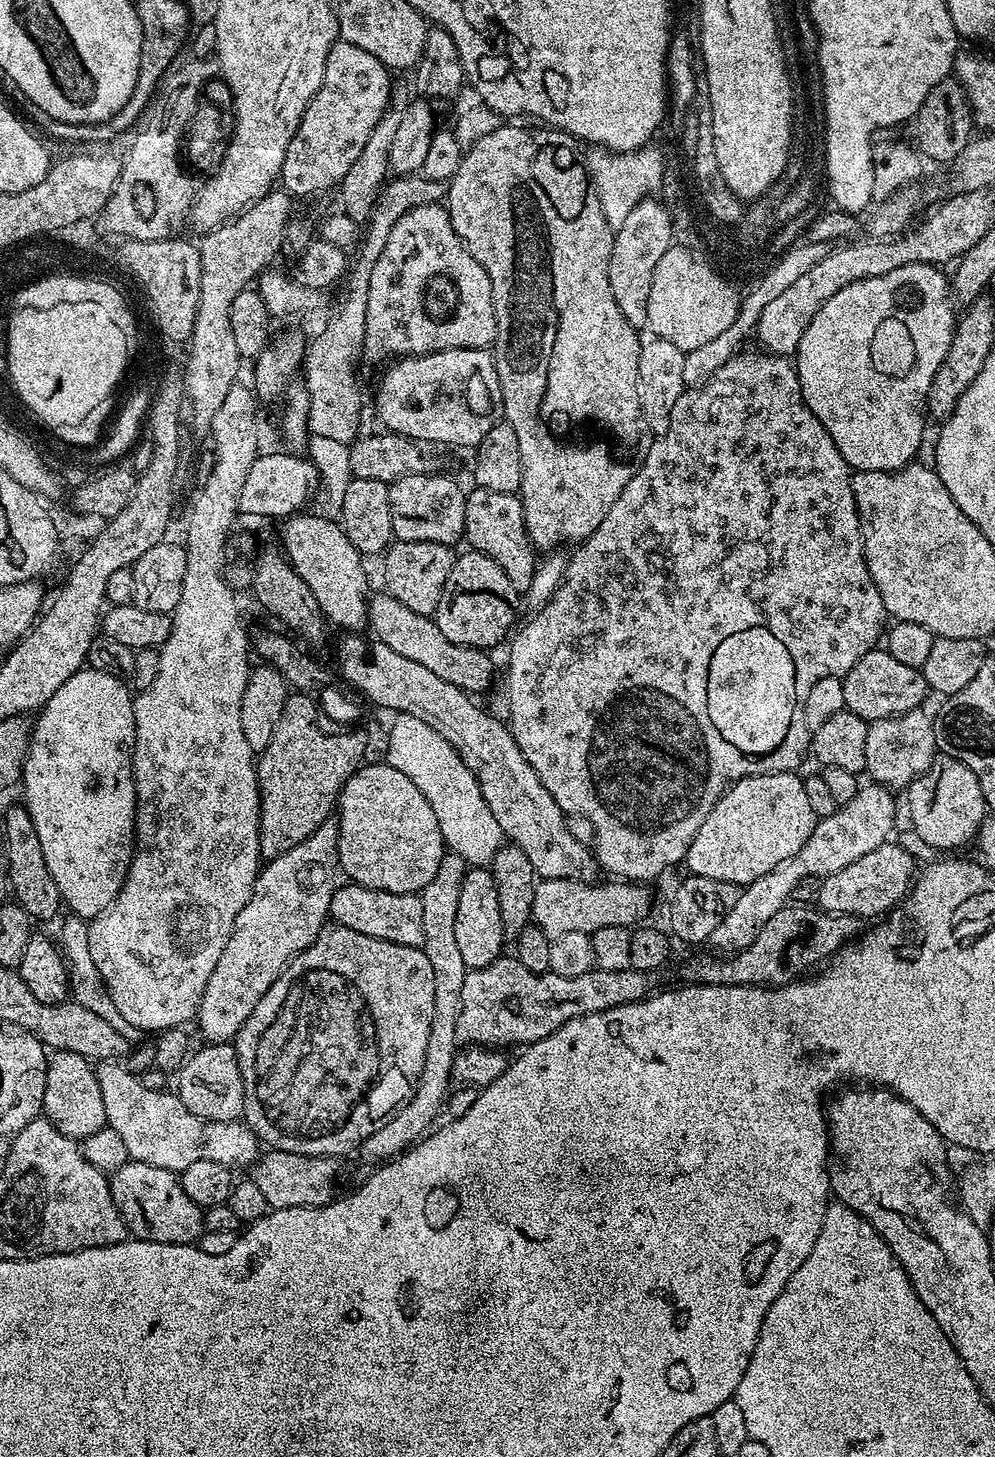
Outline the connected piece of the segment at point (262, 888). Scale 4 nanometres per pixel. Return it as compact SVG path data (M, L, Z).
M330 818L326 822L322 822L322 826L318 826L318 830L314 830L314 834L310 834L310 838L306 838L306 842L298 842L298 846L294 846L290 850L286 850L286 854L282 854L278 858L274 858L273 860L267 861L261 867L260 873L256 876L256 881L254 882L254 886L252 887L252 896L246 902L246 906L242 906L242 910L238 914L238 918L234 922L234 930L230 934L230 942L226 942L226 950L222 950L222 958L218 958L218 966L214 966L214 974L210 974L210 982L206 982L206 990L202 994L202 1002L200 1003L200 1008L196 1011L196 1015L194 1017L195 1023L200 1023L200 1032L205 1037L203 1038L205 1041L208 1042L228 1042L231 1041L236 1035L240 1032L240 1027L246 1022L246 1018L250 1018L250 1014L254 1010L254 1006L258 1006L258 1002L262 998L262 994L266 994L266 990L270 990L270 986L272 983L277 980L280 975L283 974L284 968L287 966L289 962L291 962L293 956L296 955L297 952L301 952L302 950L306 950L309 948L310 945L313 944L314 941L318 938L318 934L326 927L329 923L330 917L328 911L330 910L330 898L334 894L334 890L338 887L338 879L336 880L336 872L338 876L338 869L340 868L340 855L338 854L338 838L340 837L340 822L339 819Z

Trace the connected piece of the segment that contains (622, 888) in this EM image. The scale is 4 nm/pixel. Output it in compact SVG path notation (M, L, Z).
M554 878L540 880L533 890L533 910L531 923L542 930L549 940L562 938L562 934L602 930L602 926L639 925L652 908L652 896L640 882L612 882L600 884L586 880L567 880Z

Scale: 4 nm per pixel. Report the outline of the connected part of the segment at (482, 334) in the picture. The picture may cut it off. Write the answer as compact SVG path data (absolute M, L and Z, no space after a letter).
M443 203L420 205L402 214L394 223L385 249L371 271L363 355L387 361L389 358L425 356L447 348L488 348L496 338L497 319L490 274L482 270L478 258L474 258L474 254L466 250L462 238L458 238L447 207Z

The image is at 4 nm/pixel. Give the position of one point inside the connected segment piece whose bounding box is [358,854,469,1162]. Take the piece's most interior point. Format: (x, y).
(400, 1131)

